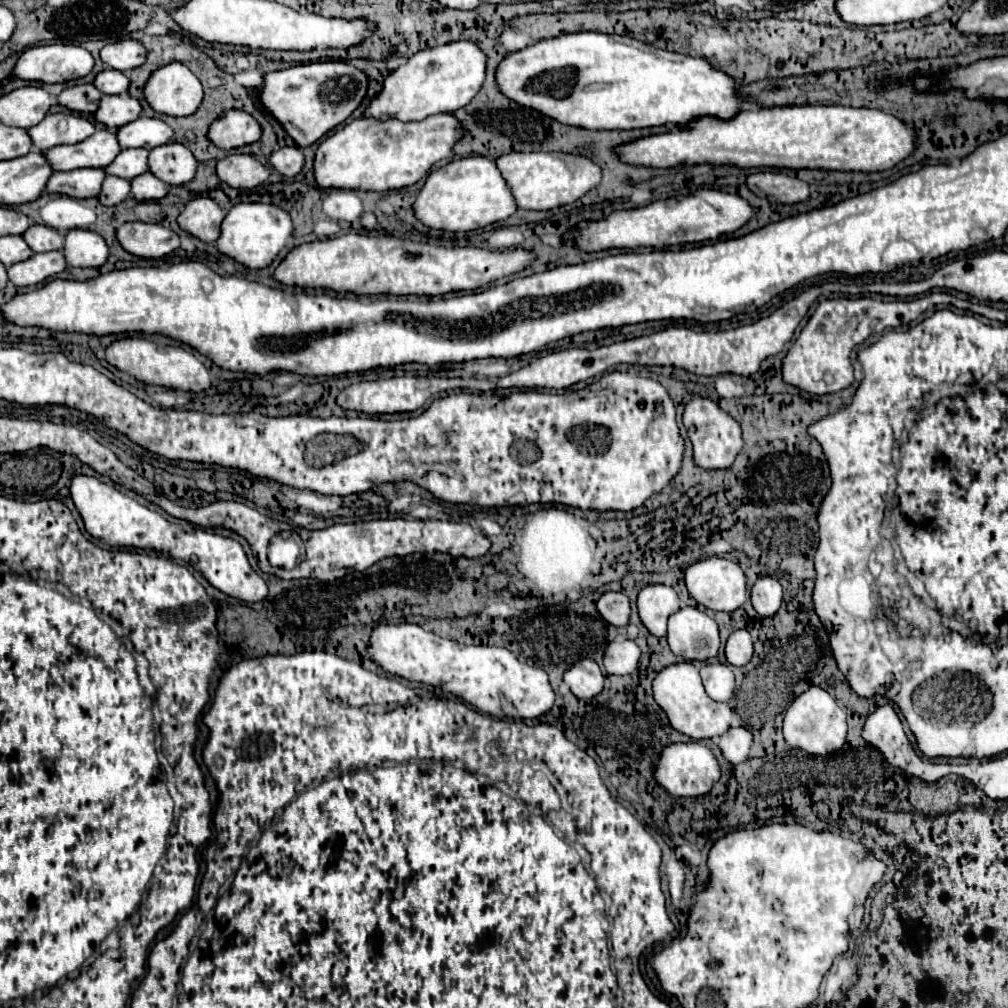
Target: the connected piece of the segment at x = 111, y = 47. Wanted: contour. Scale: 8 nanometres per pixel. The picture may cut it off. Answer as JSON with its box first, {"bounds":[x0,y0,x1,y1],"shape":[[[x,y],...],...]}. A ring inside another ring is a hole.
{"bounds":[100,40,146,72],"shape":[[[120,40],[114,44],[106,44],[100,50],[100,60],[112,70],[128,72],[146,62],[146,50],[138,40]]]}

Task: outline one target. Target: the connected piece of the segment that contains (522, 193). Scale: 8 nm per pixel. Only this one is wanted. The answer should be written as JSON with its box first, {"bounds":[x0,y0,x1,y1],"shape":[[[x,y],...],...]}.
{"bounds":[494,152,600,210],"shape":[[[512,152],[512,154],[496,158],[494,164],[504,176],[516,200],[516,206],[526,210],[550,210],[556,206],[570,204],[600,184],[600,168],[592,160],[584,156],[574,156],[574,154]]]}

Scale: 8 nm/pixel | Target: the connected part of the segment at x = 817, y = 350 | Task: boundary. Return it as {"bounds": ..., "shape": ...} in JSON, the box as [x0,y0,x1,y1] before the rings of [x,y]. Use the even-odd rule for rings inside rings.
{"bounds":[782,292,990,394],"shape":[[[946,292],[926,294],[914,300],[894,300],[894,302],[880,302],[874,298],[834,298],[820,302],[816,312],[810,316],[810,322],[802,328],[802,334],[798,336],[798,340],[792,344],[792,348],[784,358],[782,364],[784,382],[800,390],[806,390],[810,394],[830,394],[848,388],[854,382],[854,368],[850,364],[850,354],[858,344],[862,344],[870,334],[910,324],[930,306],[938,304],[964,308],[974,314],[978,312],[990,318],[990,306],[976,306],[976,302],[960,300]]]}

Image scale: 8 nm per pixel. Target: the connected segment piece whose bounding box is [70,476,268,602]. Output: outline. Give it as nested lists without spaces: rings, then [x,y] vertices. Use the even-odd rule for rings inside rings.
[[[76,476],[70,486],[70,496],[84,520],[86,532],[92,534],[94,538],[104,540],[108,546],[142,548],[142,550],[148,548],[156,552],[166,552],[182,562],[192,562],[196,556],[198,562],[194,564],[194,568],[202,572],[202,576],[220,592],[244,602],[260,602],[266,598],[268,586],[252,570],[240,542],[212,532],[204,532],[202,528],[186,532],[182,530],[182,526],[168,522],[162,514],[148,510],[130,496],[118,492],[114,486],[108,486],[92,476]]]

